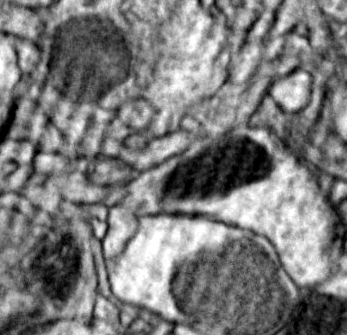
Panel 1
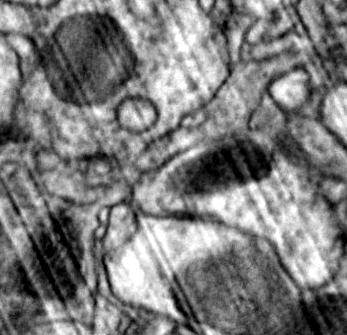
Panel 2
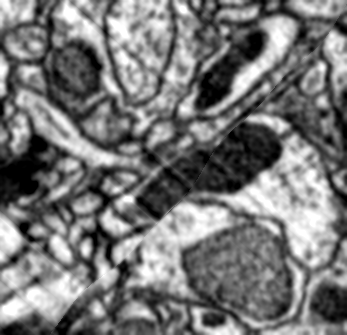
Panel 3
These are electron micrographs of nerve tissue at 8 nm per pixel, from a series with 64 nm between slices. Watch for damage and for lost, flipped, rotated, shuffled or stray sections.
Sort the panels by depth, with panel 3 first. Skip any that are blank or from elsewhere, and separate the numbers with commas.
3, 1, 2

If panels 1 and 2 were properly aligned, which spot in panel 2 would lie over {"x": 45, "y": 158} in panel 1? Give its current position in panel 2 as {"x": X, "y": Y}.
{"x": 45, "y": 158}

